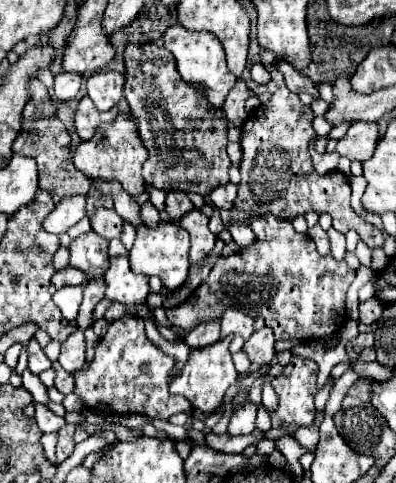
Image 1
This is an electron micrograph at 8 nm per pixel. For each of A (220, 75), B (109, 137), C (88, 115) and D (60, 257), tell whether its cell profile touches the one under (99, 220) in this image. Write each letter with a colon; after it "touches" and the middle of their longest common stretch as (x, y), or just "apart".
A: apart
B: apart
C: apart
D: apart

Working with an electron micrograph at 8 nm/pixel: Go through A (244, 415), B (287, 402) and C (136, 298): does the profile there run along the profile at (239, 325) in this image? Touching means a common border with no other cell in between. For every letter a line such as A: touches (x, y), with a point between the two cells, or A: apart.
A: apart
B: apart
C: apart

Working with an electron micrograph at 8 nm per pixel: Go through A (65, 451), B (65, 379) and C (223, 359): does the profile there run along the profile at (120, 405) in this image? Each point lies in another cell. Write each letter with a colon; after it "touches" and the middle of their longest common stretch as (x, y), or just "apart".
A: apart
B: touches (74, 383)
C: touches (182, 395)

